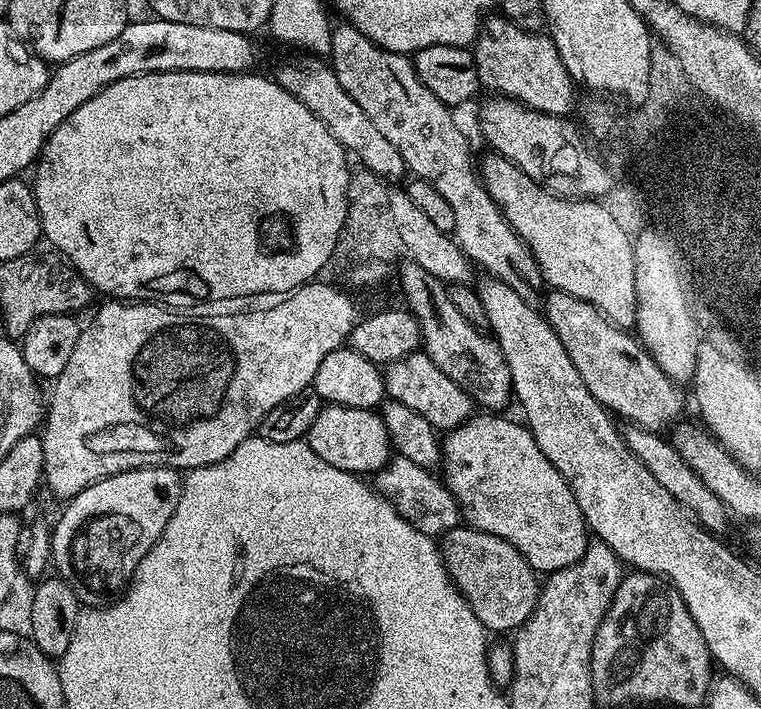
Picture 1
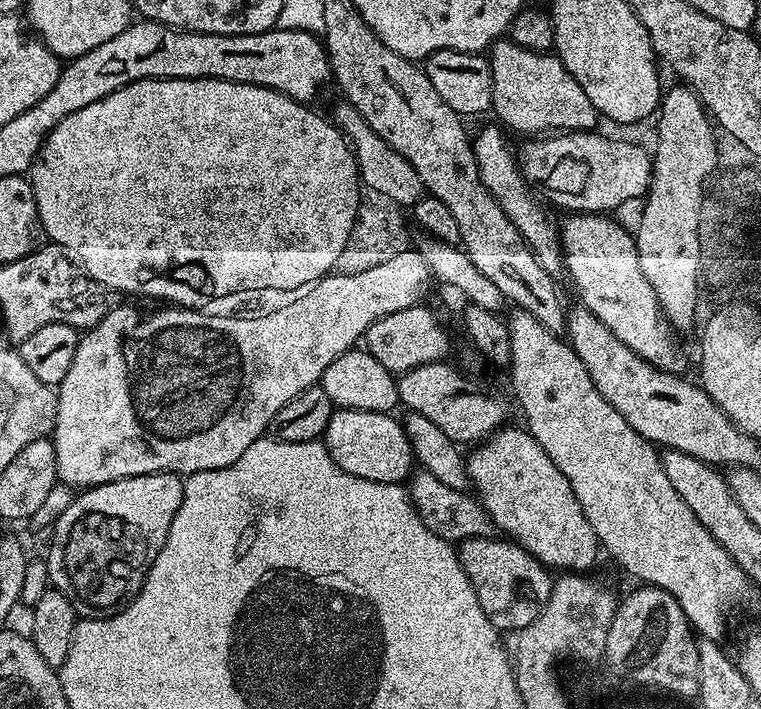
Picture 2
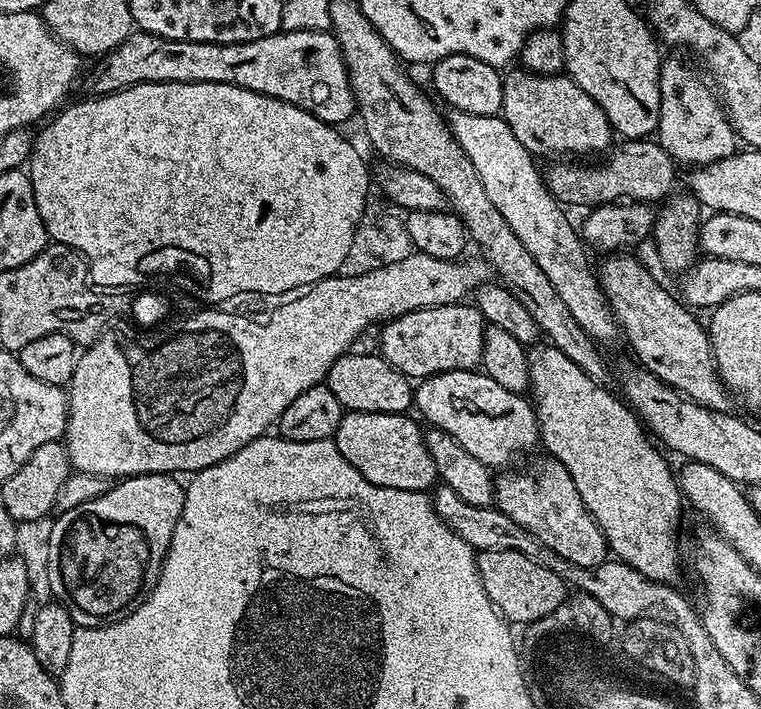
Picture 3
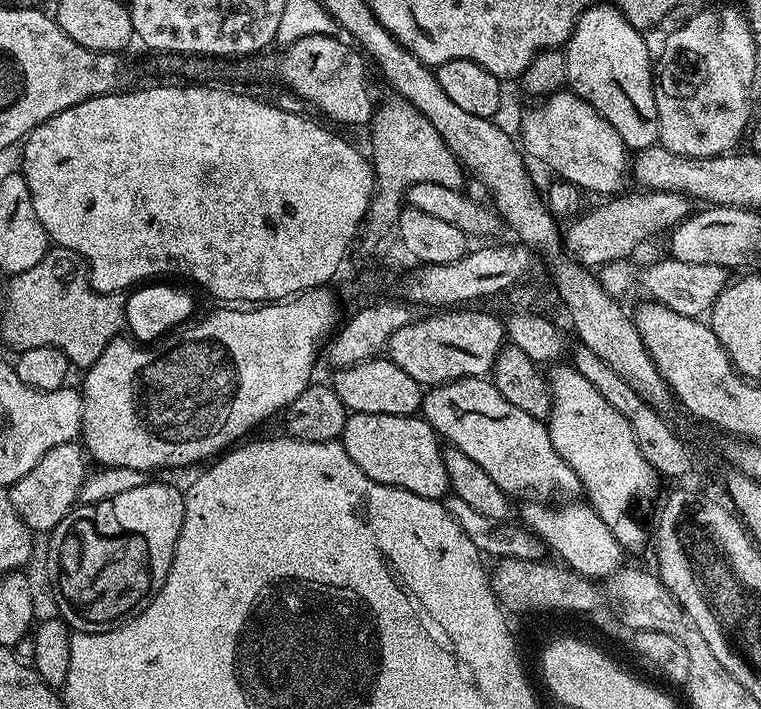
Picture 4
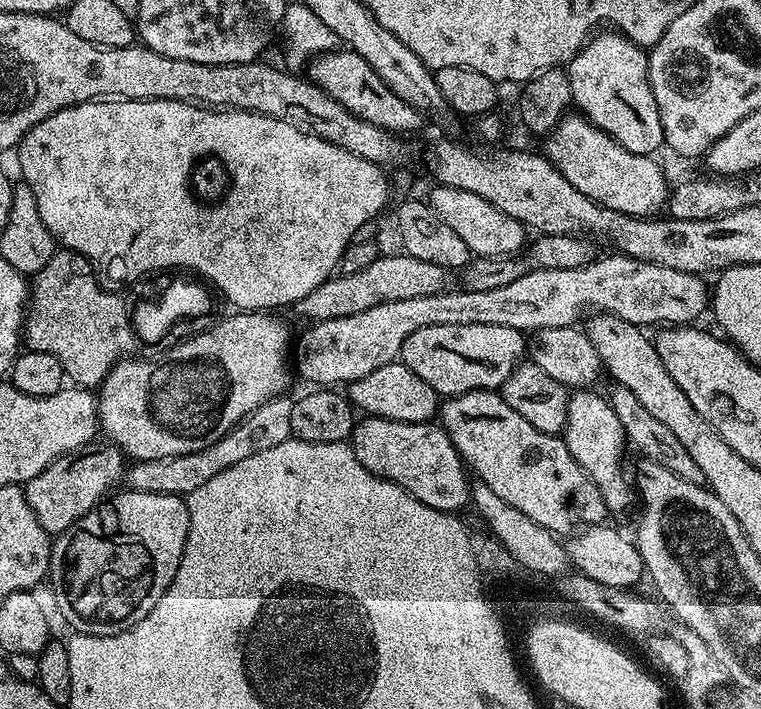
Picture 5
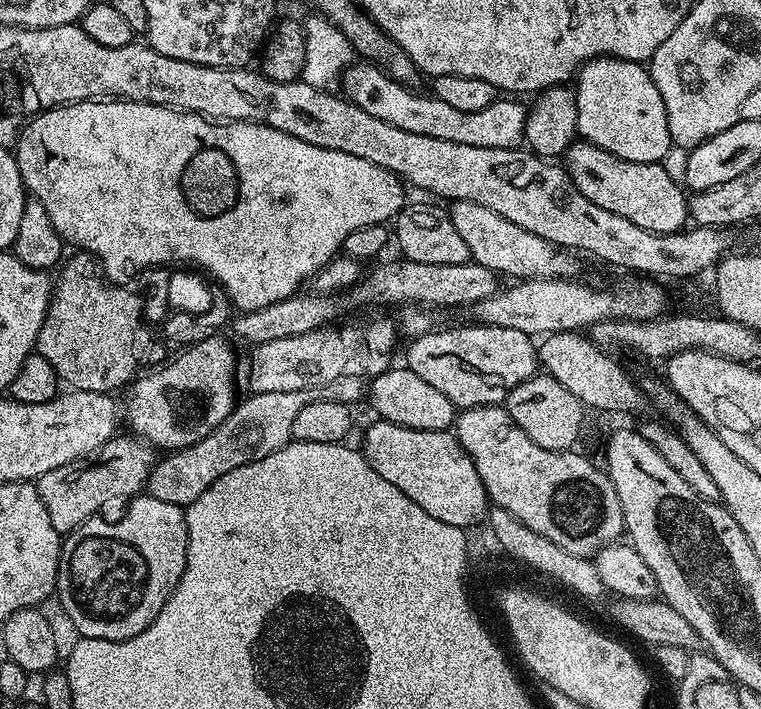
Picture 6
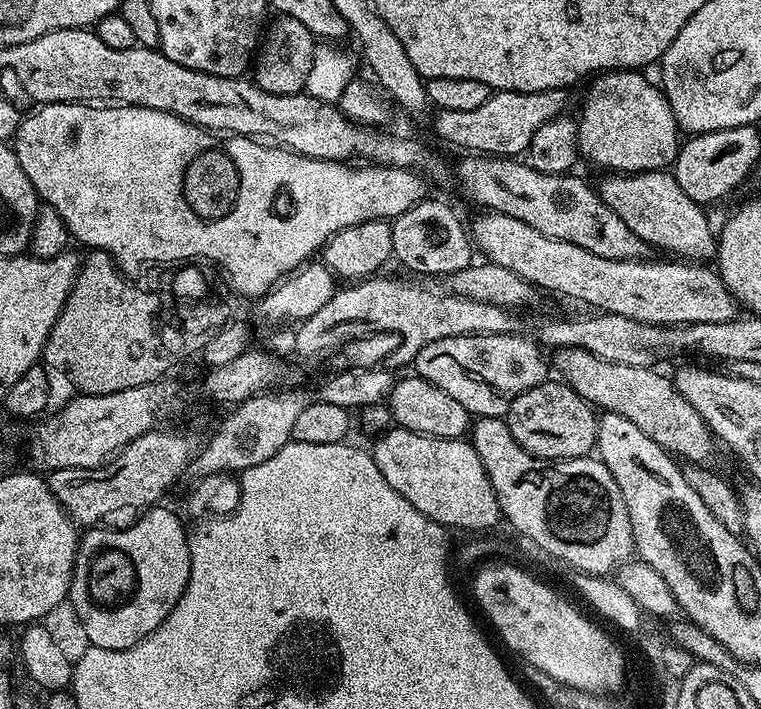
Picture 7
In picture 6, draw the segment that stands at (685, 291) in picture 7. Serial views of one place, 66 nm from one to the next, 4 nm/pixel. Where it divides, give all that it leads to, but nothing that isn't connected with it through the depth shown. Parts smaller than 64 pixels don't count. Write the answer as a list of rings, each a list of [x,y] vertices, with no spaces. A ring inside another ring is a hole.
[[[454,200],[450,204],[450,215],[454,230],[458,230],[458,234],[462,234],[462,239],[466,241],[471,259],[491,272],[505,272],[512,276],[508,278],[520,280],[563,280],[577,275],[580,264],[576,260],[579,259],[571,251],[538,238],[538,234],[530,234],[530,230],[522,230],[522,226],[514,226],[510,218],[494,214],[494,210],[487,206],[478,206],[478,202]]]

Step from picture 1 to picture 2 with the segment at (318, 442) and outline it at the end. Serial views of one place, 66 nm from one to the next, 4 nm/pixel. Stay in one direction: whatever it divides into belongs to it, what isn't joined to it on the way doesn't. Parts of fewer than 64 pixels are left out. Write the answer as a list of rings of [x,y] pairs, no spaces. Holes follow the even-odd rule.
[[[336,408],[324,430],[324,449],[346,474],[366,478],[370,482],[399,484],[407,481],[414,472],[414,457],[403,423],[387,412],[371,412],[357,408]]]

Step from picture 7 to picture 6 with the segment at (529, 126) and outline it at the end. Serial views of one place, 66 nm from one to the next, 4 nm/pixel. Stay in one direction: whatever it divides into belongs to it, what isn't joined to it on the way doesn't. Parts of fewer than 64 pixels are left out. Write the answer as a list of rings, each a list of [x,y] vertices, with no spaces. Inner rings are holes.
[[[353,62],[351,66],[344,72],[342,77],[342,89],[343,95],[349,100],[354,106],[358,106],[366,112],[366,114],[372,114],[374,118],[382,118],[382,122],[390,122],[390,126],[398,126],[402,130],[410,130],[410,134],[426,134],[430,138],[442,138],[446,142],[462,142],[462,146],[486,146],[487,148],[514,148],[517,147],[524,139],[524,127],[526,126],[526,118],[528,117],[528,109],[522,103],[519,104],[519,99],[516,98],[497,98],[493,104],[486,106],[486,110],[454,110],[454,106],[449,106],[448,103],[442,102],[436,99],[431,94],[425,94],[425,96],[419,96],[418,93],[412,92],[411,87],[399,84],[396,80],[392,79],[387,72],[384,71],[383,67],[377,66],[372,62]]]

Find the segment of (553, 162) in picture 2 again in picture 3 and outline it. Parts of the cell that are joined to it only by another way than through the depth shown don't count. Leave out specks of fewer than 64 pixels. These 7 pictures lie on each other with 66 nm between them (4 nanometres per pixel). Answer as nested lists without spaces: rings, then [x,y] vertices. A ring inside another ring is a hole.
[[[652,138],[625,139],[621,148],[611,149],[612,157],[597,168],[575,168],[575,163],[560,162],[556,172],[547,173],[546,183],[553,196],[565,206],[588,204],[599,206],[627,198],[632,202],[663,201],[673,191],[676,182],[677,161]]]

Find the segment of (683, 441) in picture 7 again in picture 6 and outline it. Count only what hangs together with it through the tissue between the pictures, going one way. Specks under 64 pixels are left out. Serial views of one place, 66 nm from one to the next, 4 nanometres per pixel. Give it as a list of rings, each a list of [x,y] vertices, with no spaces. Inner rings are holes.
[[[553,332],[551,336],[543,337],[538,344],[538,364],[547,375],[562,382],[562,386],[566,386],[566,390],[570,390],[570,394],[574,394],[574,398],[578,398],[585,409],[597,408],[600,412],[636,412],[646,404],[641,385],[632,381],[631,374],[612,357],[612,354],[580,332]]]

